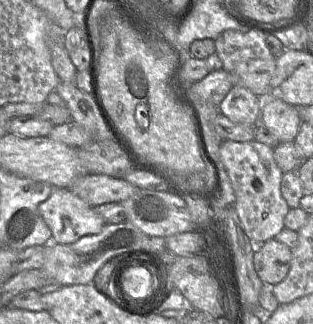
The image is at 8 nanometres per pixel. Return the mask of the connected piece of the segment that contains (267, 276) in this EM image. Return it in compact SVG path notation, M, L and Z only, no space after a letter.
M275 238L256 245L253 265L263 285L274 286L284 280L291 261L292 249Z

